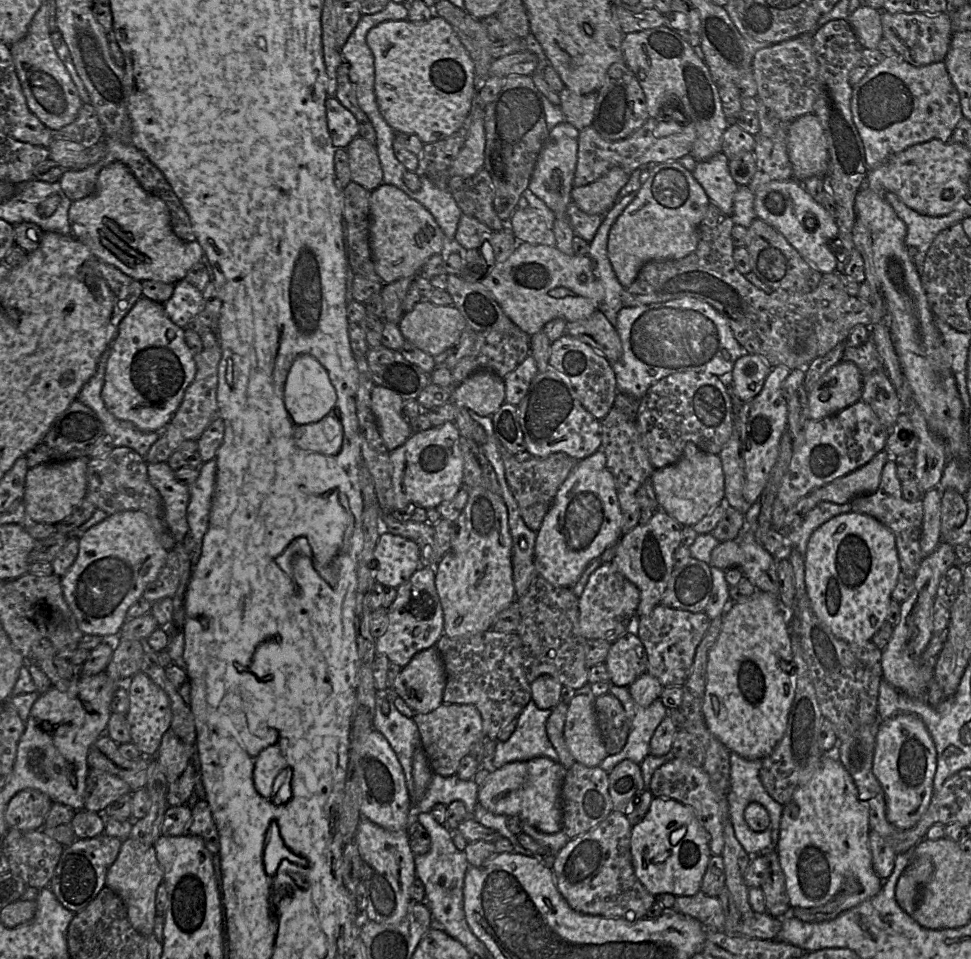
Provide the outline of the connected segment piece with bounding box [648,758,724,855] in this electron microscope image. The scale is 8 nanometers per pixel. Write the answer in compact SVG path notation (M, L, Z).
M673 758L658 767L648 789L654 797L670 798L690 807L710 836L712 855L721 855L724 847L721 807L712 788L710 778L702 767L696 767L681 758Z

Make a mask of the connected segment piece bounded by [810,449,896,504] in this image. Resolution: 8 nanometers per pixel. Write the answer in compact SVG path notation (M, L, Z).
M885 449L867 464L813 490L810 494L818 501L835 504L845 504L859 495L872 494L878 489L883 467L890 458L895 460L896 456L890 455Z

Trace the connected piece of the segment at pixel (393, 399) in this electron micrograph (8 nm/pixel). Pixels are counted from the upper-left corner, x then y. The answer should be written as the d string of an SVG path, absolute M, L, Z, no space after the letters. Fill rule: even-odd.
M374 385L371 409L380 435L389 451L402 446L413 434L409 420L402 412L404 400L394 391Z

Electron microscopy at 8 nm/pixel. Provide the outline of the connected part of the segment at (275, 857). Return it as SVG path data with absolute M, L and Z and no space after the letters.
M274 821L271 823L265 836L263 864L265 873L270 877L269 883L272 884L275 894L277 894L277 890L274 885L274 881L277 880L277 873L292 873L285 872L282 869L279 869L279 865L283 860L293 861L296 862L298 865L307 868L307 860L300 855L296 855L296 853L291 851L285 845L280 835L279 827Z

